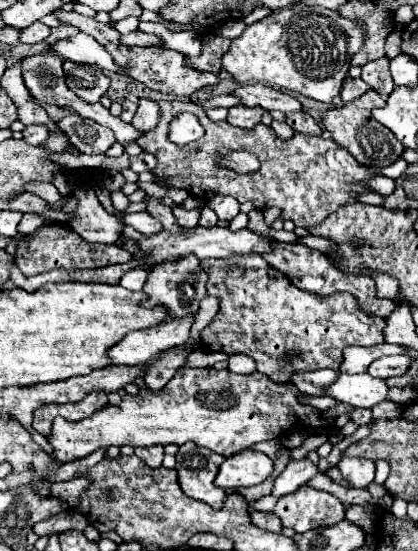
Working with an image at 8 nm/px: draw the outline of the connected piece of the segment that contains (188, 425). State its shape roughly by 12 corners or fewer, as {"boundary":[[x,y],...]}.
{"boundary":[[180,367],[80,421],[56,417],[62,465],[98,447],[194,441],[224,457],[336,429],[294,385]]}

